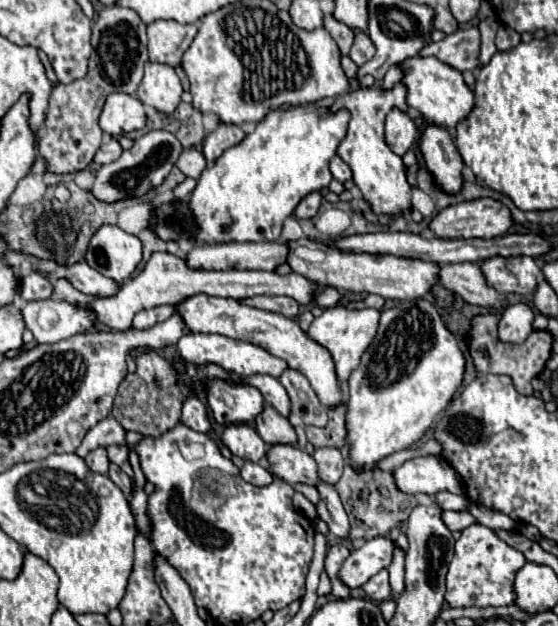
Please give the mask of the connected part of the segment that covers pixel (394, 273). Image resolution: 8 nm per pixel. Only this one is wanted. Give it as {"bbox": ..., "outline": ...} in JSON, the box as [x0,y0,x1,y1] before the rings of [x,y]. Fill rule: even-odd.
{"bbox":[288,239,440,299],"outline":[[[298,239],[290,241],[288,265],[294,273],[300,273],[320,285],[334,287],[338,291],[376,293],[384,299],[418,299],[430,295],[432,287],[440,283],[440,265],[420,259],[400,259],[394,255],[352,255],[324,245],[322,241]]]}

